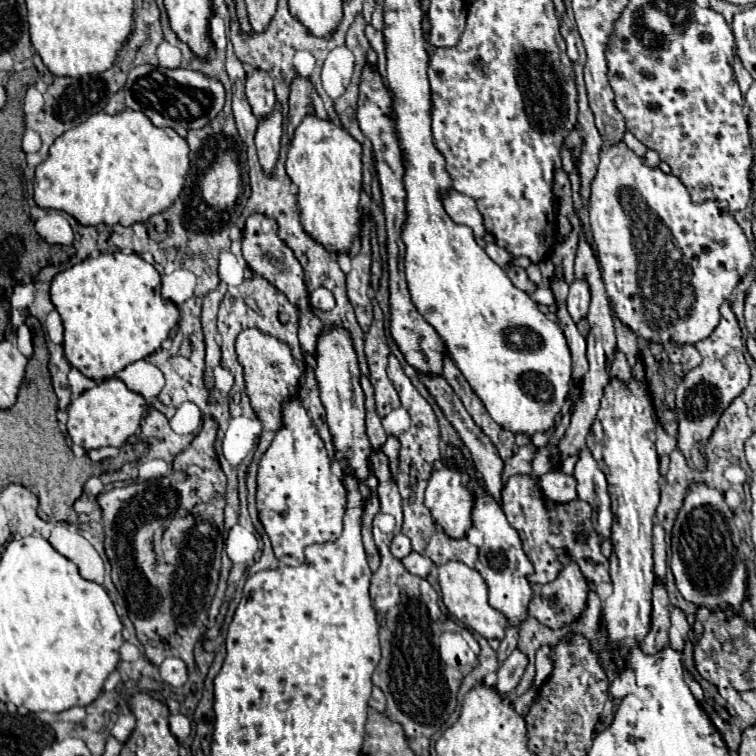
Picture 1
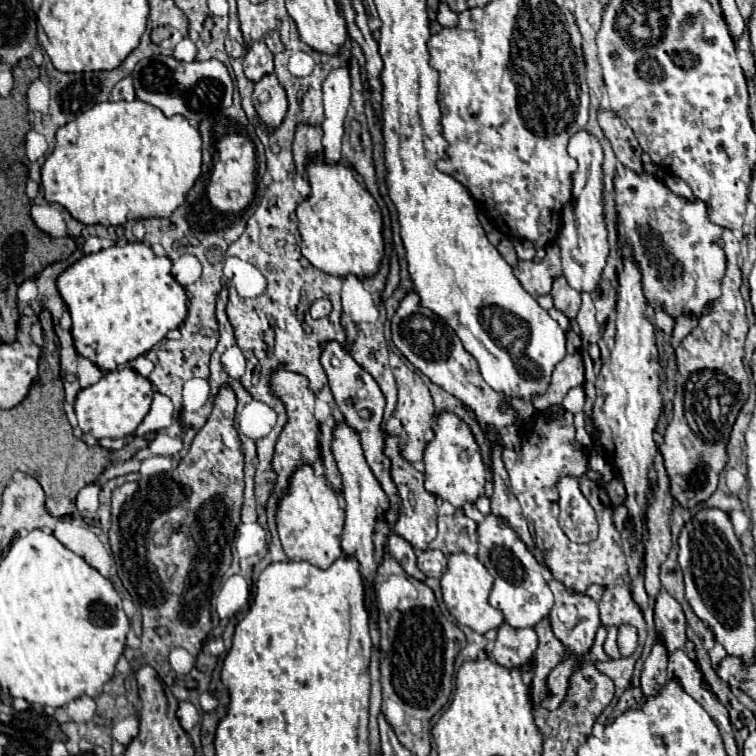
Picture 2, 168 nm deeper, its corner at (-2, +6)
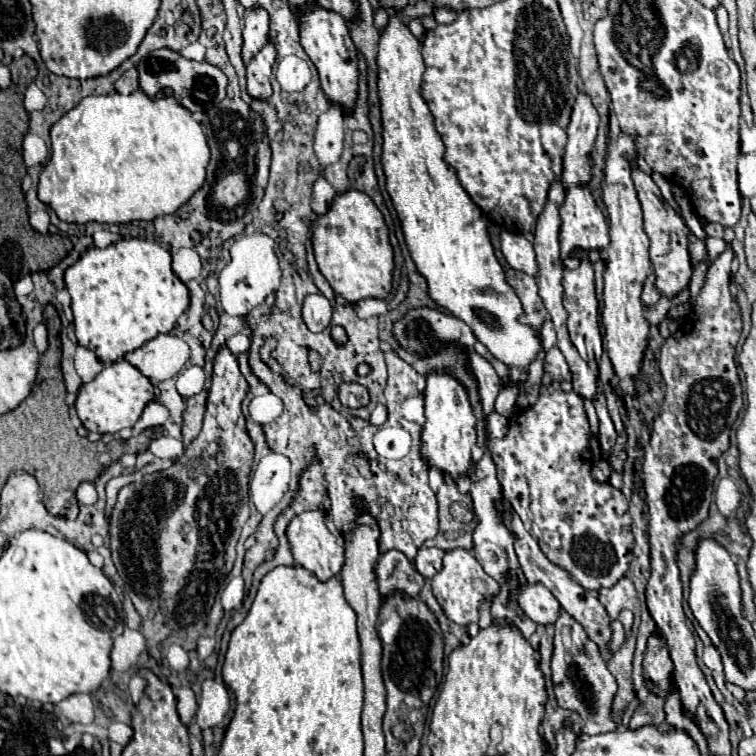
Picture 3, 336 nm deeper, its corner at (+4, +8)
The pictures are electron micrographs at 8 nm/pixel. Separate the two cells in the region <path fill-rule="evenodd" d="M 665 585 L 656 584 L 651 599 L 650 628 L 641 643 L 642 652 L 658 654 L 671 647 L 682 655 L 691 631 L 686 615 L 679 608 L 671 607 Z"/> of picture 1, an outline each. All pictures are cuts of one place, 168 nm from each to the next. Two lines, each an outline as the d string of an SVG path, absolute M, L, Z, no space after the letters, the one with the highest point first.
M656 584L651 599L652 610L650 616L650 628L644 641L641 643L642 652L648 655L668 648L670 645L669 630L671 626L670 609L665 585Z
M671 607L670 611L671 626L669 630L669 647L682 655L685 648L686 639L689 638L691 631L690 625L686 621L686 615L679 608Z

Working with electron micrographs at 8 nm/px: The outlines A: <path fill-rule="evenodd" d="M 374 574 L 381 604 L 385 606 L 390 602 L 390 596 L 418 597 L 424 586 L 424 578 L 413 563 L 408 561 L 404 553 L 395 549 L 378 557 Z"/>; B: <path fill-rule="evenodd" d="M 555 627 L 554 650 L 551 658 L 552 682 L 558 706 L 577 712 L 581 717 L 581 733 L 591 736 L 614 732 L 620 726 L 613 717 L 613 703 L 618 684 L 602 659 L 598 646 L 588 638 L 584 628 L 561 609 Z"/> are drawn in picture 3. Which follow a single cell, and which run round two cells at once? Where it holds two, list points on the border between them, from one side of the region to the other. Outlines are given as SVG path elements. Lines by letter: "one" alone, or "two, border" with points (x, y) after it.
A: one
B: one

